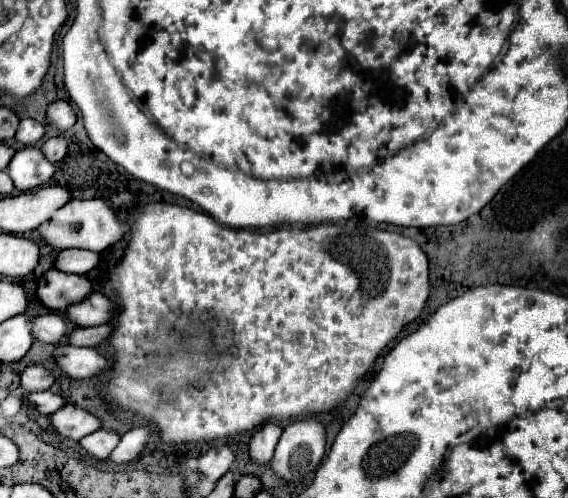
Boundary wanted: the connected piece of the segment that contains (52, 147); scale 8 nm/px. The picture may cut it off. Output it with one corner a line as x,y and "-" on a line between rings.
55,136
55,138
49,138
43,146
41,146
41,152
45,154
45,158
49,160
49,162
61,162
63,158
65,158
65,154
67,154
67,142
65,142
65,138
61,138
61,136

